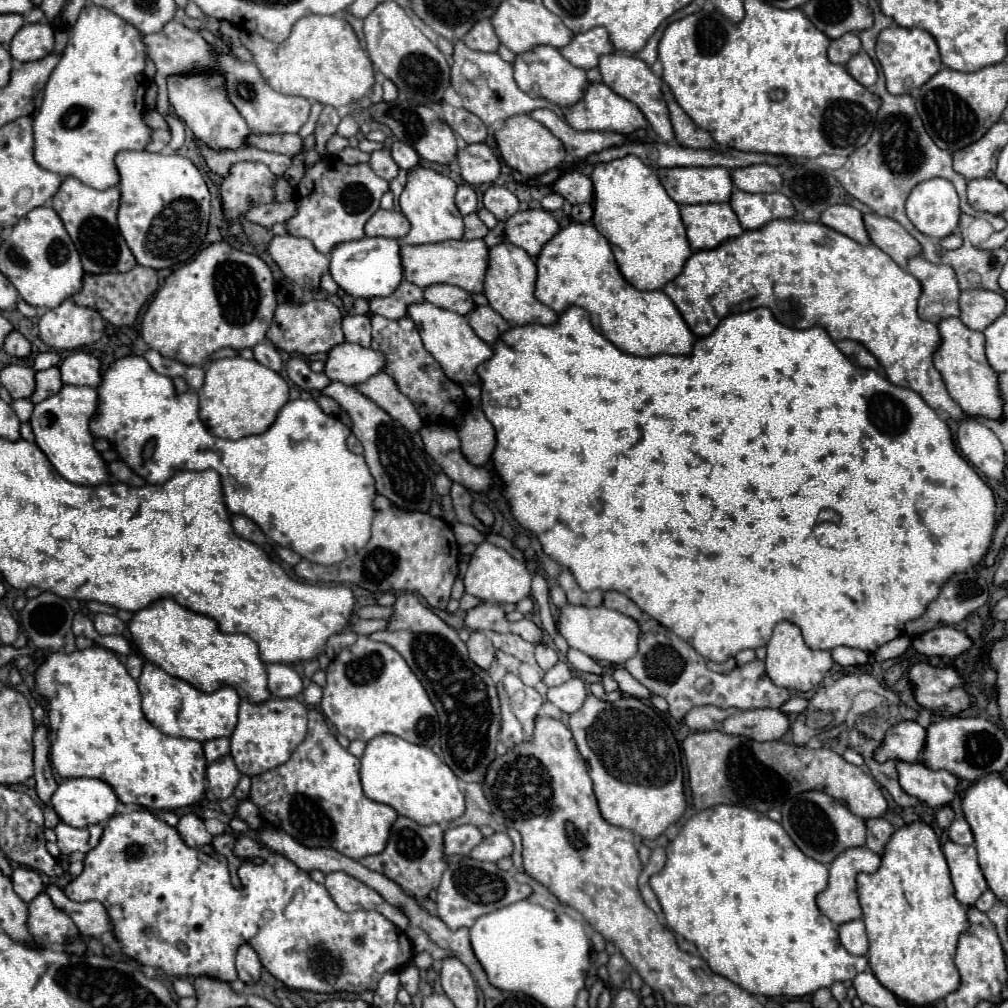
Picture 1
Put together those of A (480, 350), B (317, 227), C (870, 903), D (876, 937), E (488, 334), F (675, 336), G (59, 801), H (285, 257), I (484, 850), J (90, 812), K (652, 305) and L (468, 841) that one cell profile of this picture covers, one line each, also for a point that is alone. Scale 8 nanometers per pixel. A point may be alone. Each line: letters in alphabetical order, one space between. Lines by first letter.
A
B
C D
E
F K
G J
H
I
L

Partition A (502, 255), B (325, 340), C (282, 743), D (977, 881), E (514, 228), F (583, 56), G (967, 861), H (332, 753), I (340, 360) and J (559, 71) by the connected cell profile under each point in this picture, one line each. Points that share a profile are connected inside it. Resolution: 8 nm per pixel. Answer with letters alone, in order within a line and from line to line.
A
B
C
D G
E
F
H
I
J

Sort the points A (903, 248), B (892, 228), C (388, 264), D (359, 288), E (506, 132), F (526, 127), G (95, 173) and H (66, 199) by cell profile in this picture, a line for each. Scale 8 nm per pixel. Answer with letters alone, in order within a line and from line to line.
A B
C D
E F
G
H

